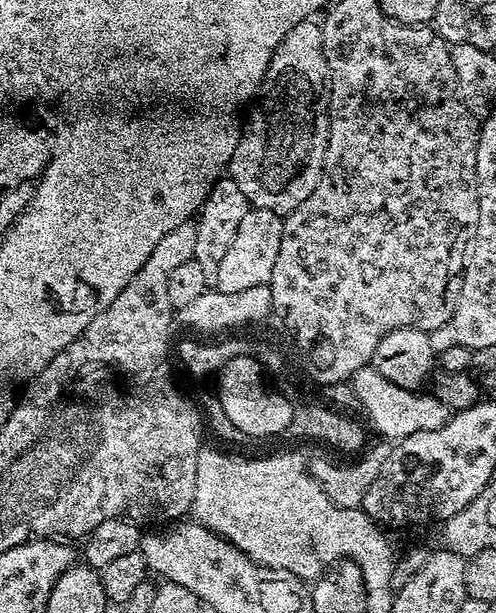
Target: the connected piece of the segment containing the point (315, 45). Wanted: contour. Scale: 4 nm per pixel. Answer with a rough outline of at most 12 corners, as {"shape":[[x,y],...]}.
{"shape":[[320,22],[275,49],[228,178],[284,217],[319,185]]}

